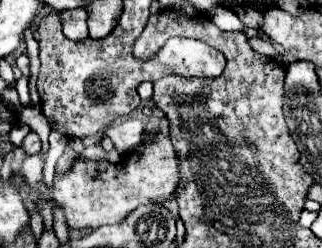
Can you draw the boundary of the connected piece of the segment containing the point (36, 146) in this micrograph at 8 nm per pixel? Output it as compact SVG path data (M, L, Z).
M29 132L21 144L21 148L27 152L27 154L37 154L41 150L41 140L35 132Z

